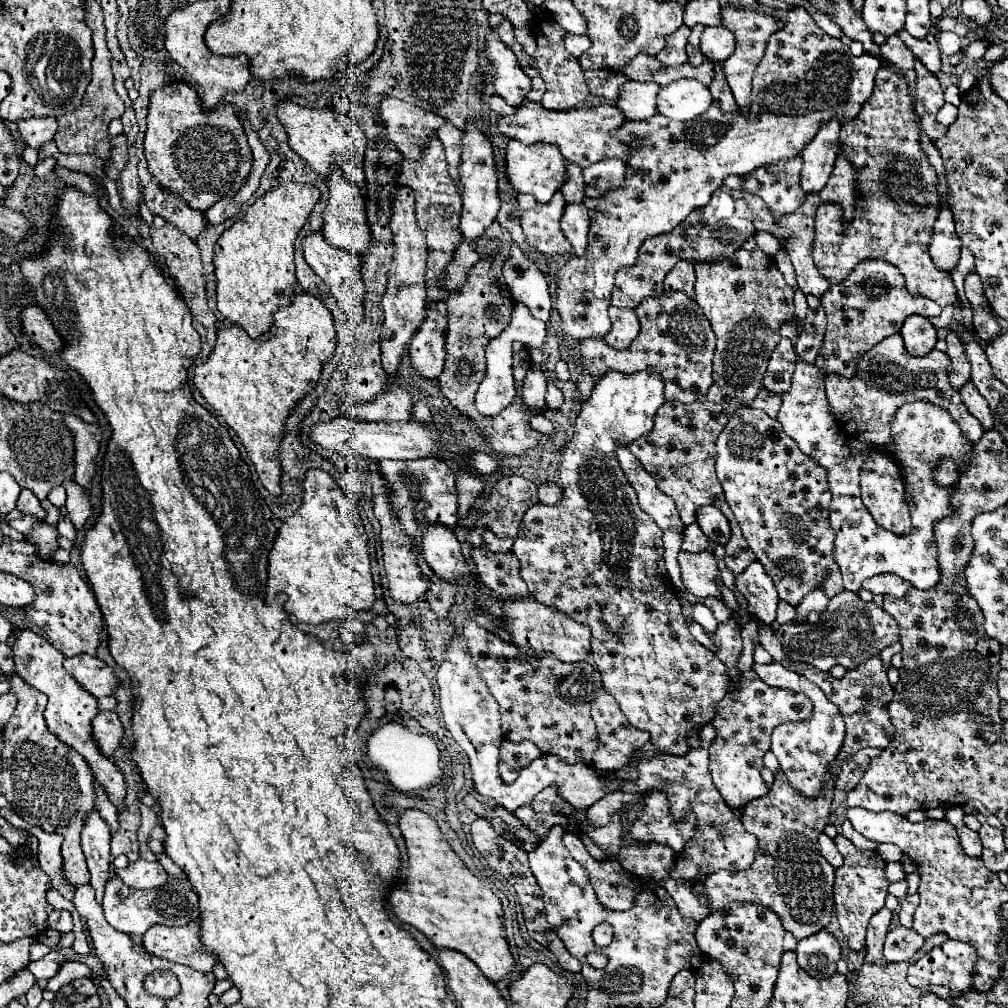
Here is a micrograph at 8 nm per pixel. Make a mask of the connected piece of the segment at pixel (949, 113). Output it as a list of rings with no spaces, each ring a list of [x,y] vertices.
[[[943,104],[941,110],[937,112],[937,122],[941,122],[943,126],[949,126],[951,122],[955,122],[957,118],[957,108],[953,104]]]

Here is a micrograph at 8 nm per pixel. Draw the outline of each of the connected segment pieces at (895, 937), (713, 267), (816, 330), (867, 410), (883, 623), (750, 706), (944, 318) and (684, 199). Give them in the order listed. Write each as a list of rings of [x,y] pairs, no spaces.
[[[897,926],[885,938],[885,960],[887,962],[903,962],[911,960],[915,952],[923,946],[925,938],[919,936],[913,928]]]
[[[757,246],[753,250],[739,248],[735,254],[721,260],[695,262],[695,272],[695,300],[707,314],[707,320],[717,336],[713,384],[705,396],[691,404],[665,402],[655,414],[653,430],[647,432],[647,436],[633,440],[629,450],[657,480],[659,490],[675,500],[685,526],[695,522],[697,508],[705,504],[719,508],[727,516],[731,524],[731,538],[725,544],[725,564],[733,574],[739,574],[751,560],[755,560],[755,554],[751,554],[751,548],[747,546],[717,480],[715,438],[735,410],[757,396],[771,350],[781,340],[779,328],[785,318],[793,316],[793,288],[785,282],[773,258],[763,254]]]
[[[807,296],[807,304],[809,304],[809,310],[807,310],[805,320],[803,320],[801,332],[797,336],[795,350],[801,356],[801,360],[813,364],[819,350],[821,350],[821,344],[823,344],[827,320],[825,320],[825,310],[823,310],[819,298]]]
[[[893,334],[889,338],[883,338],[867,354],[861,354],[861,358],[857,360],[855,376],[851,378],[843,378],[841,374],[825,376],[829,406],[839,424],[847,422],[849,418],[857,422],[855,436],[859,440],[875,446],[885,446],[887,442],[891,442],[889,426],[899,406],[903,406],[905,402],[913,402],[913,398],[927,398],[929,402],[937,402],[939,406],[951,410],[951,414],[955,414],[955,420],[963,424],[963,432],[967,432],[967,438],[971,438],[971,442],[977,442],[985,430],[981,422],[963,404],[961,392],[951,386],[947,370],[949,364],[951,358],[945,352],[939,352],[937,348],[923,358],[911,356],[903,346],[901,334]]]
[[[841,592],[831,598],[831,606],[827,608],[827,612],[821,614],[821,620],[817,624],[783,624],[773,634],[779,638],[783,652],[793,662],[807,662],[827,672],[833,664],[855,668],[871,654],[879,654],[883,648],[895,644],[899,640],[899,624],[883,608],[875,606],[873,602],[861,600],[859,594]]]
[[[781,688],[779,702],[769,700],[761,704],[761,700],[745,700],[743,690],[729,692],[721,702],[717,702],[713,726],[719,730],[719,740],[711,746],[711,776],[729,806],[745,806],[749,800],[767,794],[767,786],[761,778],[763,756],[771,744],[771,732],[779,722],[787,720],[805,720],[811,716],[811,700],[805,694],[791,692]]]
[[[958,297],[958,301],[956,301],[955,303],[951,305],[947,305],[946,307],[944,307],[939,316],[931,317],[931,322],[933,322],[935,326],[949,326],[951,321],[954,318],[959,317],[962,319],[959,313],[958,304],[961,304],[959,301],[960,300]]]
[[[795,6],[787,12],[785,28],[777,30],[771,36],[765,56],[755,68],[753,102],[747,112],[741,112],[741,108],[737,108],[737,112],[723,112],[721,104],[713,102],[707,114],[691,122],[675,122],[663,114],[655,114],[647,120],[627,122],[623,130],[617,130],[617,138],[631,140],[631,136],[639,136],[643,138],[643,146],[627,160],[629,184],[623,190],[615,190],[615,194],[605,194],[597,200],[584,198],[583,203],[587,206],[591,219],[587,250],[583,256],[569,256],[565,266],[561,266],[557,272],[555,294],[563,330],[561,346],[575,348],[583,342],[583,338],[603,340],[611,332],[611,318],[607,310],[611,302],[615,274],[621,268],[635,264],[637,250],[647,238],[673,230],[687,218],[691,210],[705,206],[709,202],[709,196],[723,184],[727,176],[745,176],[763,164],[799,156],[803,146],[811,142],[811,138],[823,124],[827,124],[833,118],[843,124],[849,118],[845,114],[845,108],[851,110],[851,120],[855,120],[863,104],[871,98],[875,74],[879,68],[879,58],[875,58],[873,54],[853,56],[849,46],[845,46],[839,38],[827,36],[805,8]]]

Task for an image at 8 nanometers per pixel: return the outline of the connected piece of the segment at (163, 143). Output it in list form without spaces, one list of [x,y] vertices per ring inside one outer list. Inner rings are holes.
[[[171,82],[151,94],[143,146],[149,172],[159,184],[179,194],[199,212],[205,212],[223,198],[231,198],[249,176],[253,162],[235,106],[225,104],[205,112],[197,92],[183,82]]]

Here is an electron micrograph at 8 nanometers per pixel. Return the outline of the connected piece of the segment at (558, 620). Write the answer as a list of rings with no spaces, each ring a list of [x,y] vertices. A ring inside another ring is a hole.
[[[533,598],[523,600],[503,600],[503,616],[507,624],[507,632],[511,634],[513,642],[523,648],[523,652],[543,654],[551,652],[563,662],[581,662],[591,652],[591,630],[585,624],[579,624],[567,614],[553,610],[551,606],[543,606]]]

